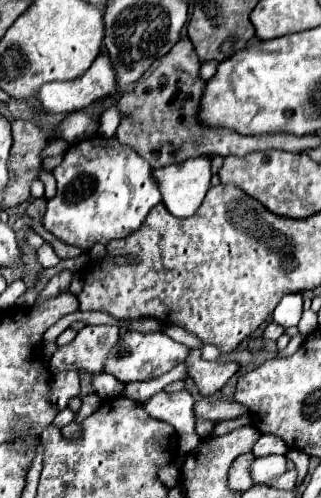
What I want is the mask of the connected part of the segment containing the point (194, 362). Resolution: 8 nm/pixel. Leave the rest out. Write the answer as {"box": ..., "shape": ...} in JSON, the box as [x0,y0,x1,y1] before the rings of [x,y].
{"box":[186,350,238,398],"shape":[[[192,350],[186,358],[190,366],[190,376],[200,388],[200,396],[210,398],[222,390],[222,386],[238,372],[238,362],[208,362],[202,358],[200,350]]]}

